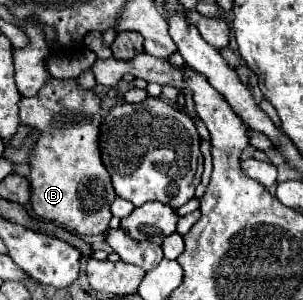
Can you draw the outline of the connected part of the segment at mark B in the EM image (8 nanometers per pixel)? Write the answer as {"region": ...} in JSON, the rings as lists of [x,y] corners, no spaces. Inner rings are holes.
{"region":[[[51,77],[35,97],[23,97],[19,101],[19,119],[23,125],[39,133],[37,143],[29,153],[29,187],[31,187],[31,209],[35,215],[59,223],[77,235],[101,235],[109,227],[111,203],[117,197],[111,185],[109,171],[101,161],[99,151],[99,127],[103,121],[101,97],[93,89],[81,89],[77,79],[55,79]]]}

